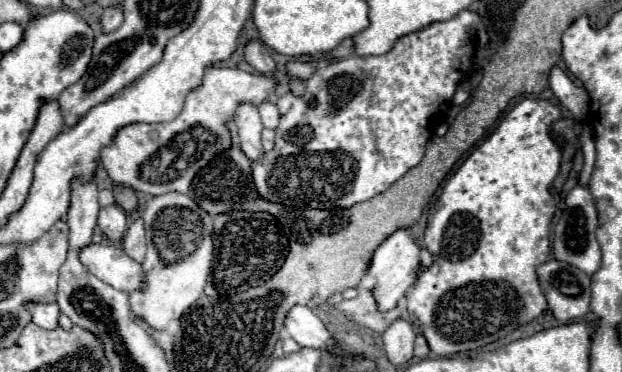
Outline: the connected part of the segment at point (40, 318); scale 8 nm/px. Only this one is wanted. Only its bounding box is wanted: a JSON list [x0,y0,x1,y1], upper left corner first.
[28,303,58,329]

